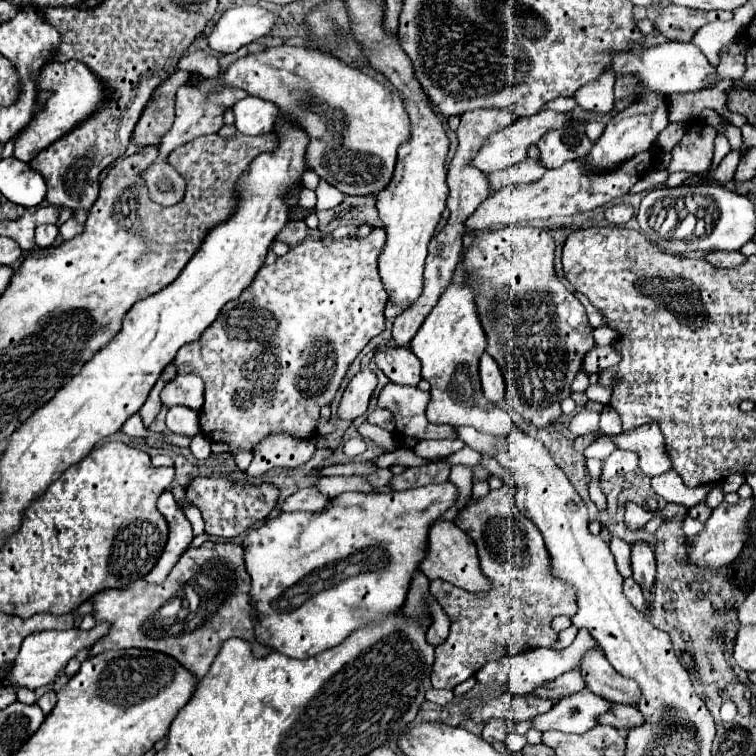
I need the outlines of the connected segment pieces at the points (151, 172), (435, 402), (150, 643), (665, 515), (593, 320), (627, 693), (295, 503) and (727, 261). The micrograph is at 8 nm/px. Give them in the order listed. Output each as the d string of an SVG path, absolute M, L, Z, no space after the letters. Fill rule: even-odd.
M223 70L219 72L217 78L203 78L199 74L193 74L189 78L187 84L183 84L179 90L177 90L177 114L175 114L175 124L173 128L163 136L163 142L161 142L161 150L159 150L159 156L157 156L157 162L153 162L147 170L143 170L141 178L149 190L149 198L161 206L173 206L177 204L179 200L183 200L185 196L185 182L181 178L177 178L177 170L175 170L167 161L171 150L175 150L177 146L181 146L183 142L189 142L197 136L203 136L203 134L215 134L225 122L223 122L223 114L225 110L233 108L233 104L237 104L241 98L245 98L247 92L241 90L241 88L235 88L235 86L225 86L223 84ZM159 180L171 180L173 182L173 190L171 192L159 192L157 190L157 182Z
M449 284L449 288L439 298L439 304L431 310L431 314L421 324L419 332L411 340L411 352L421 360L423 370L421 376L431 384L431 400L427 406L427 418L433 424L451 424L473 426L479 432L493 436L511 434L515 422L513 416L491 404L483 398L477 364L481 354L485 352L487 340L483 328L479 326L475 302L473 302L473 286L477 284Z
M209 540L201 548L191 546L159 586L147 586L147 582L139 580L121 590L109 588L97 592L93 596L93 618L95 622L107 622L109 632L91 646L89 656L121 648L157 650L187 666L197 680L207 674L221 644L231 636L253 644L257 658L269 654L269 648L257 644L253 636L249 574L243 564L243 548L233 542L221 544ZM173 602L181 604L179 610L169 616L163 614L161 610Z
M668 503L667 506L655 513L655 516L662 517L663 519L673 518L677 515L683 515L684 517L688 515L689 508L681 506L675 503Z
M575 292L575 296L579 298L579 302L585 306L585 310L587 310L587 316L589 316L589 324L595 328L595 326L605 326L605 318L593 308L593 304L583 296L583 294L579 294L579 292Z
M587 650L577 668L591 692L609 698L611 702L635 704L639 700L639 686L627 678L619 678L601 650Z
M301 488L297 490L293 496L289 496L285 502L283 502L283 510L285 512L295 512L295 510L305 510L305 512L319 512L327 506L329 498L323 496L317 488Z
M709 252L705 258L705 262L709 262L711 266L717 266L717 268L735 268L739 264L745 262L745 256L741 252L735 252L735 254L727 254L727 252Z

